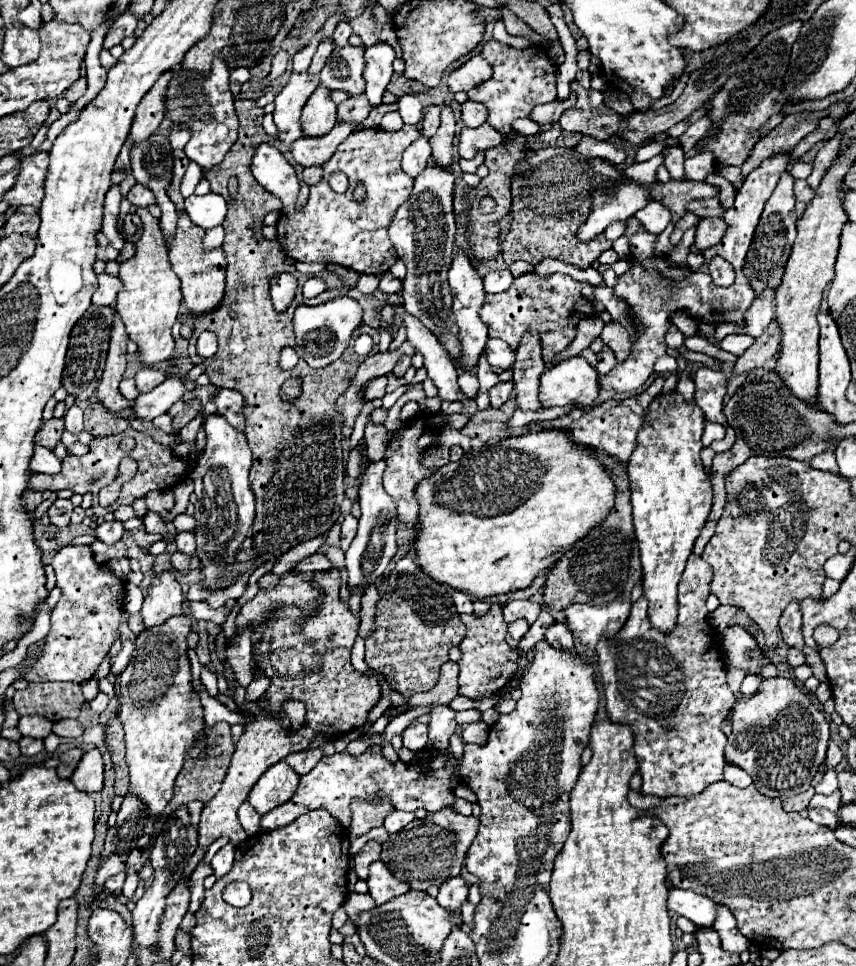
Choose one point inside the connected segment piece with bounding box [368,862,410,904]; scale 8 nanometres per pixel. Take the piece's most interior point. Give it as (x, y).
(383, 886)

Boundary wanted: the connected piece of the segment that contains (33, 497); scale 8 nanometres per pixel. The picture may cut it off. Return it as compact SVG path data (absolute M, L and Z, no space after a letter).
M26 490L26 492L22 494L22 500L24 500L24 508L26 508L26 512L32 514L32 512L38 508L38 504L42 502L42 492Z

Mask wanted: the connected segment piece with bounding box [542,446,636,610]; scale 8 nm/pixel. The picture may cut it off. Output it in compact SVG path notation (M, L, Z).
M586 446L588 454L600 460L604 468L610 472L610 478L616 484L616 504L610 510L608 518L604 518L596 528L592 528L582 540L574 542L574 546L550 568L548 580L544 584L544 604L554 610L560 610L560 604L584 602L584 604L606 604L616 600L628 580L630 572L630 554L634 550L634 524L632 524L632 508L630 508L630 488L626 466L606 452L598 452L596 448Z

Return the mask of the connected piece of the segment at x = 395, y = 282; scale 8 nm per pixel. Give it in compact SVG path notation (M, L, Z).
M386 272L386 274L382 276L380 292L384 292L384 294L396 294L396 292L400 292L400 288L402 288L402 282L400 282L398 278L394 278L392 272Z

